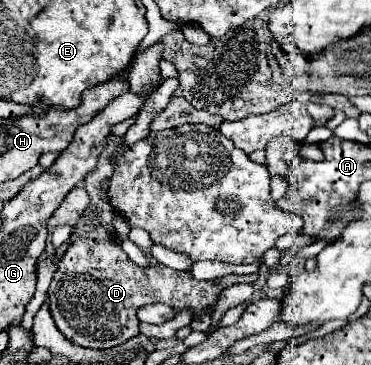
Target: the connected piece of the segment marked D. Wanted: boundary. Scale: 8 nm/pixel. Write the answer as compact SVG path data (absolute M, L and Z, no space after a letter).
M85 239L75 241L59 261L49 287L49 303L57 329L71 343L89 349L111 349L137 335L135 313L141 305L161 301L173 307L175 313L187 309L191 315L203 315L217 303L221 291L215 281L197 281L191 273L179 273L161 263L139 267L115 239Z

